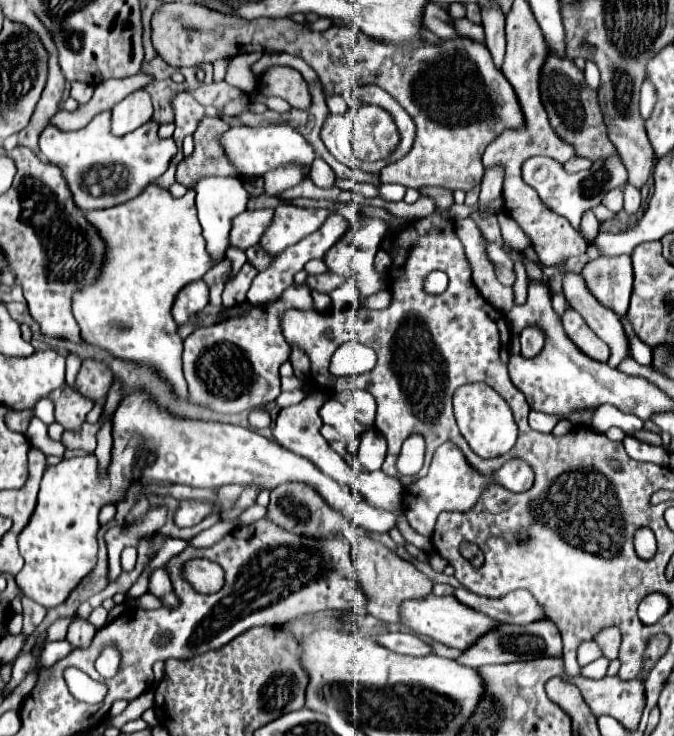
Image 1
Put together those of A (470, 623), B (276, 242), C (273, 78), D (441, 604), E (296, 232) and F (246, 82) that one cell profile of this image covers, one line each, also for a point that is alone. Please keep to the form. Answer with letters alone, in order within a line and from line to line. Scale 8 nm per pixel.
A D
B E
C
F

